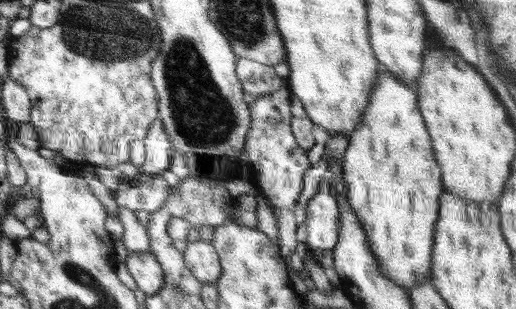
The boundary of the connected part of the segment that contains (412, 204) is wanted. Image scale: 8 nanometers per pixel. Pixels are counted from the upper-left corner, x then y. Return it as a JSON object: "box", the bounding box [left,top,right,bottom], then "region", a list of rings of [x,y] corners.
{"box":[342,66,444,290],"region":[[[380,66],[376,81],[362,112],[357,130],[349,136],[342,167],[345,196],[360,220],[369,250],[379,262],[379,270],[406,290],[427,279],[431,271],[433,239],[439,216],[439,198],[444,192],[442,172],[437,165],[431,138],[426,130],[415,88]]]}

